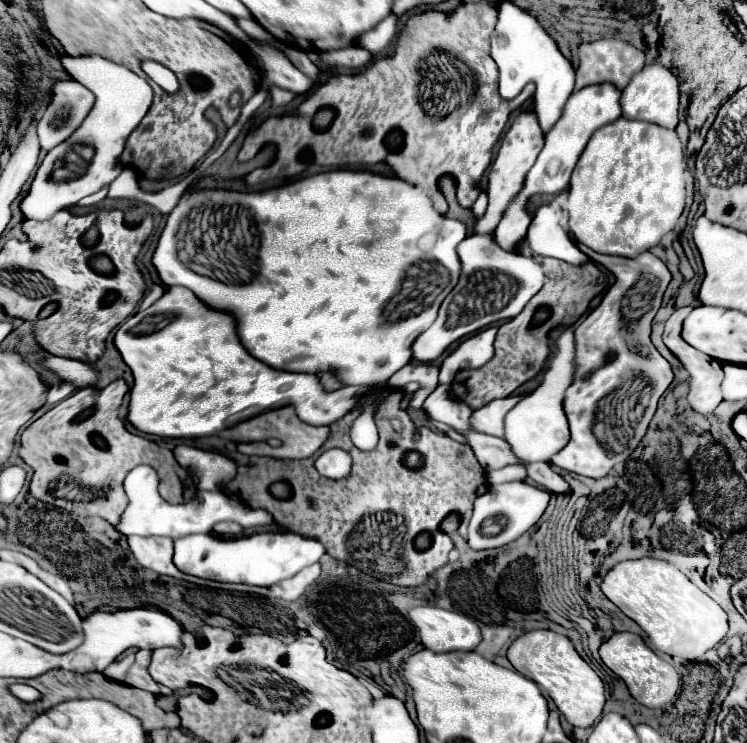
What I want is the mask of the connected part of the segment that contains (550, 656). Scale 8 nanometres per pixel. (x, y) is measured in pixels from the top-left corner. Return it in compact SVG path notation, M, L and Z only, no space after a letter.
M534 629L522 633L508 647L506 657L520 675L536 681L538 687L552 697L552 701L572 727L590 727L596 719L600 719L606 703L604 685L600 677L590 669L590 665L576 653L568 637L554 631Z

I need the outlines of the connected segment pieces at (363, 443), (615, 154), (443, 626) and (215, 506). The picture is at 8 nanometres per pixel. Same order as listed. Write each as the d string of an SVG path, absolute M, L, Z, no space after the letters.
M368 395L362 415L354 421L351 427L351 441L362 451L372 451L378 445L378 429L376 429L374 411L376 411L376 397Z
M624 117L600 127L586 149L582 151L568 187L568 211L570 231L576 241L584 243L596 253L636 257L650 247L658 245L660 239L674 229L686 199L686 157L676 131L652 125L646 121L628 121Z
M422 605L410 611L422 645L436 653L442 651L472 651L480 641L480 629L474 619L458 611Z
M140 465L134 468L126 481L124 489L128 495L128 507L120 515L120 521L112 525L120 535L130 537L130 535L140 535L140 537L170 537L178 539L190 533L210 533L212 527L220 521L234 521L242 525L244 529L248 527L260 527L260 525L270 525L272 515L264 509L246 509L242 505L236 505L236 502L230 499L221 491L198 490L196 495L184 503L184 505L168 505L158 492L159 478L157 472L150 466Z

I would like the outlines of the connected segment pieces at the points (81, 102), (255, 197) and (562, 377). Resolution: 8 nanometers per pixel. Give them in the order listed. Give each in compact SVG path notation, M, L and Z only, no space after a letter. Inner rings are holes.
M74 79L56 81L52 103L48 105L40 125L38 139L40 145L50 151L68 139L84 121L94 105L94 95L84 85Z
M328 171L328 173L318 173L318 175L310 175L310 177L292 181L282 187L274 187L274 189L266 189L266 191L252 191L252 193L248 193L248 191L238 193L238 191L230 191L230 189L188 187L182 193L178 205L166 217L166 225L160 235L158 247L154 251L152 263L154 263L154 267L160 275L160 281L164 285L188 287L190 291L194 291L194 295L200 301L204 301L206 307L230 313L236 319L236 333L240 337L240 343L258 361L262 361L274 369L292 371L292 373L314 373L316 375L316 373L332 371L340 379L342 385L370 385L370 383L388 381L396 371L400 371L404 365L408 365L412 361L412 343L416 341L416 337L422 331L426 331L434 323L440 303L458 283L460 261L456 255L456 245L464 237L468 237L468 227L462 221L448 219L448 217L440 215L432 207L432 203L424 191L416 189L414 185L410 185L402 179L382 177L382 175L374 175L368 171ZM180 227L194 227L186 235L186 243L182 243L182 245L178 245L178 237L176 237ZM412 265L414 265L414 281L426 281L426 287L430 281L430 313L410 315L410 317L402 319L402 317L398 317L398 311L404 307L412 309L412 303L400 303L400 305L392 307L396 311L396 313L392 311L392 315L386 313L386 307L388 307L388 301L400 293L402 281L406 277L406 273L412 269Z
M590 309L572 327L568 327L558 337L556 355L546 365L540 385L532 393L528 393L524 399L520 399L520 403L512 411L508 411L508 415L504 419L504 437L502 439L508 443L508 447L512 447L512 453L524 463L550 461L570 439L568 421L566 421L566 415L564 415L562 401L564 401L564 395L566 395L568 387L572 385L572 379L574 379L574 373L576 373L574 331L588 315L590 315Z

